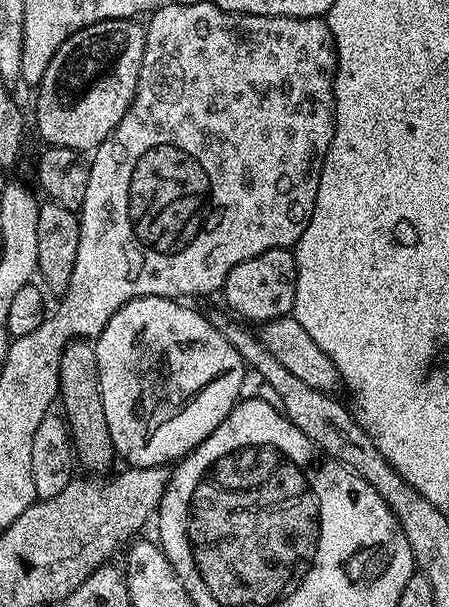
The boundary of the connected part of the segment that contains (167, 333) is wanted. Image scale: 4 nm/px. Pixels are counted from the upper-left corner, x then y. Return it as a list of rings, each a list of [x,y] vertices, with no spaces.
[[[136,298],[125,304],[123,308],[119,308],[119,312],[115,312],[115,316],[111,316],[107,328],[103,328],[103,332],[95,339],[97,363],[99,364],[99,388],[103,396],[103,413],[107,415],[107,428],[111,432],[116,457],[120,461],[122,458],[125,461],[122,463],[129,466],[151,468],[176,463],[191,453],[200,442],[207,440],[207,436],[211,436],[211,432],[215,432],[215,428],[219,428],[219,424],[232,412],[242,397],[241,385],[244,384],[245,372],[247,373],[246,362],[232,347],[232,344],[212,326],[204,313],[201,315],[199,311],[192,310],[189,306],[192,305],[171,298]]]

